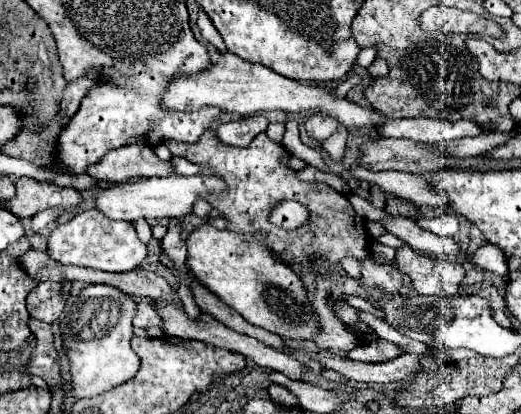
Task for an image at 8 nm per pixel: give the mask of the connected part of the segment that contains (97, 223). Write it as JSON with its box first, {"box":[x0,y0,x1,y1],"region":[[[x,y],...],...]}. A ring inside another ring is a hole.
{"box":[47,209,147,271],"region":[[[89,209],[75,215],[71,221],[51,229],[47,239],[47,255],[63,265],[79,265],[101,271],[133,271],[147,257],[147,245],[139,241],[133,223],[129,221],[111,221],[101,211]]]}

